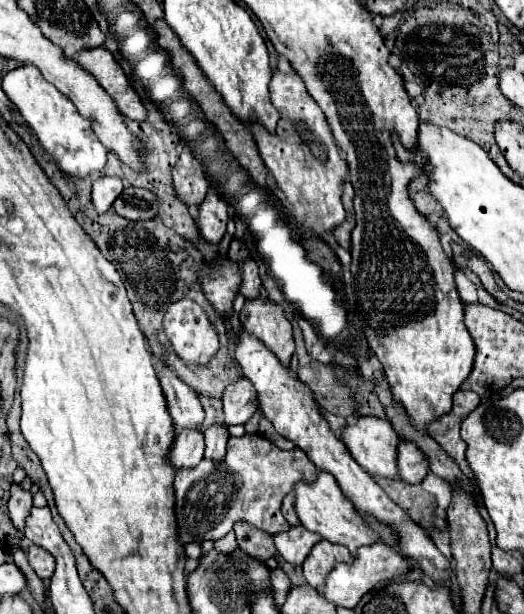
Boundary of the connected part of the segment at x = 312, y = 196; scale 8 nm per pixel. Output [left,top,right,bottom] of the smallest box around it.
[252,71,348,231]

